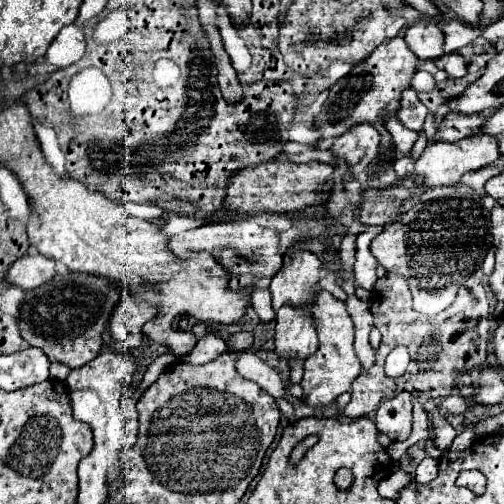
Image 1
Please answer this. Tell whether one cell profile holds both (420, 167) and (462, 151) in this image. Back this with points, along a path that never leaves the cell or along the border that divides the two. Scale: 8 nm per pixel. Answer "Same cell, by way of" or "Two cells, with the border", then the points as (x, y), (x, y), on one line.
Same cell, by way of (443, 166)

